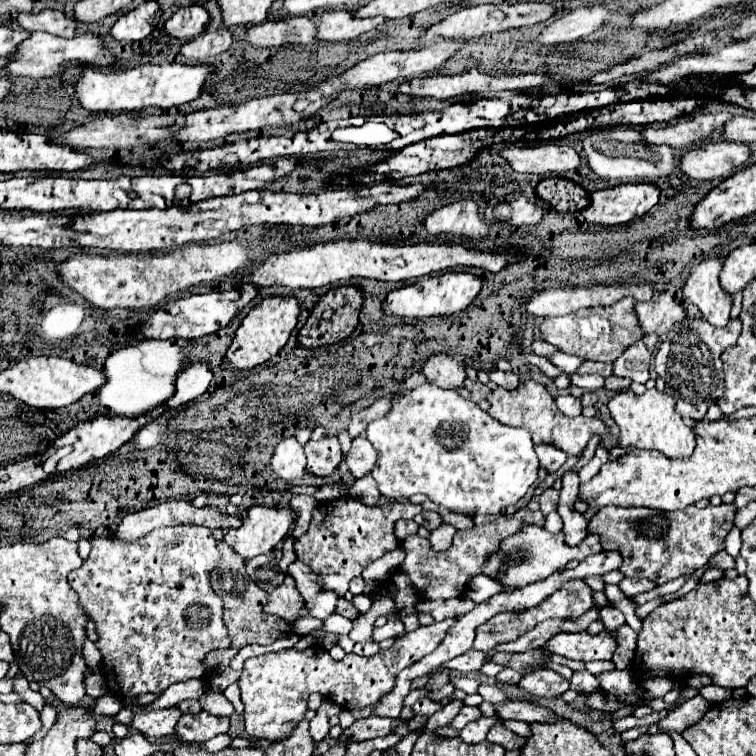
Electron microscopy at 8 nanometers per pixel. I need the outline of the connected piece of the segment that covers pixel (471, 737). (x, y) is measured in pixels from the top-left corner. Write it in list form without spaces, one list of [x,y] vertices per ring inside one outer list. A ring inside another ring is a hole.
[[[493,715],[493,717],[481,717],[481,719],[477,719],[477,721],[469,723],[469,725],[465,725],[465,727],[461,729],[459,737],[461,737],[465,743],[469,743],[469,745],[481,743],[481,741],[485,741],[487,731],[489,731],[497,721],[499,721],[499,715]]]

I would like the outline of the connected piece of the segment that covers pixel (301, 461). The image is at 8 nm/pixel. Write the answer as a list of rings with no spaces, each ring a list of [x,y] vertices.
[[[295,437],[277,445],[273,453],[273,473],[285,481],[299,481],[305,475],[305,453]]]

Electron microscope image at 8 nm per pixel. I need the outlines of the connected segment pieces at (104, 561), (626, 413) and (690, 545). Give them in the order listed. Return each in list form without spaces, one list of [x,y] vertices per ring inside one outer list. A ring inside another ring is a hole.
[[[177,525],[177,527],[163,527],[163,529],[155,529],[155,533],[149,533],[147,537],[143,537],[143,541],[115,541],[115,537],[99,537],[93,541],[93,549],[89,553],[89,557],[85,559],[85,563],[69,573],[69,585],[77,591],[79,595],[79,603],[87,609],[89,617],[95,623],[95,629],[99,633],[99,641],[97,641],[97,649],[103,655],[103,665],[101,665],[101,673],[105,679],[107,689],[121,697],[121,699],[131,699],[137,697],[141,693],[161,693],[165,691],[169,685],[179,683],[179,681],[187,681],[187,679],[203,679],[205,677],[205,653],[213,651],[213,649],[223,649],[229,647],[229,635],[227,635],[227,627],[223,623],[223,601],[221,597],[213,591],[211,587],[211,571],[219,565],[219,549],[217,549],[217,539],[213,537],[213,531],[207,527],[199,527],[199,525]]]
[[[649,389],[643,395],[635,395],[633,391],[621,391],[609,401],[607,407],[621,429],[621,447],[627,449],[631,445],[637,449],[657,449],[667,457],[689,457],[693,453],[695,433],[675,411],[675,401],[667,393],[659,393],[657,389]]]
[[[725,503],[719,507],[707,505],[705,509],[691,505],[687,511],[673,513],[647,507],[609,507],[609,533],[599,529],[597,517],[589,521],[587,531],[601,537],[605,551],[619,551],[623,555],[623,565],[619,570],[625,577],[647,577],[663,585],[705,567],[709,557],[723,549],[723,539],[733,527],[733,517],[735,505]]]

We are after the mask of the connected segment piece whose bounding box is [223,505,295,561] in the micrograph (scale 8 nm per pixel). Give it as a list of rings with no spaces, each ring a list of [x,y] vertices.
[[[255,505],[247,511],[247,517],[239,529],[229,529],[223,541],[233,547],[245,561],[269,553],[289,533],[295,513],[287,507],[263,507]]]

